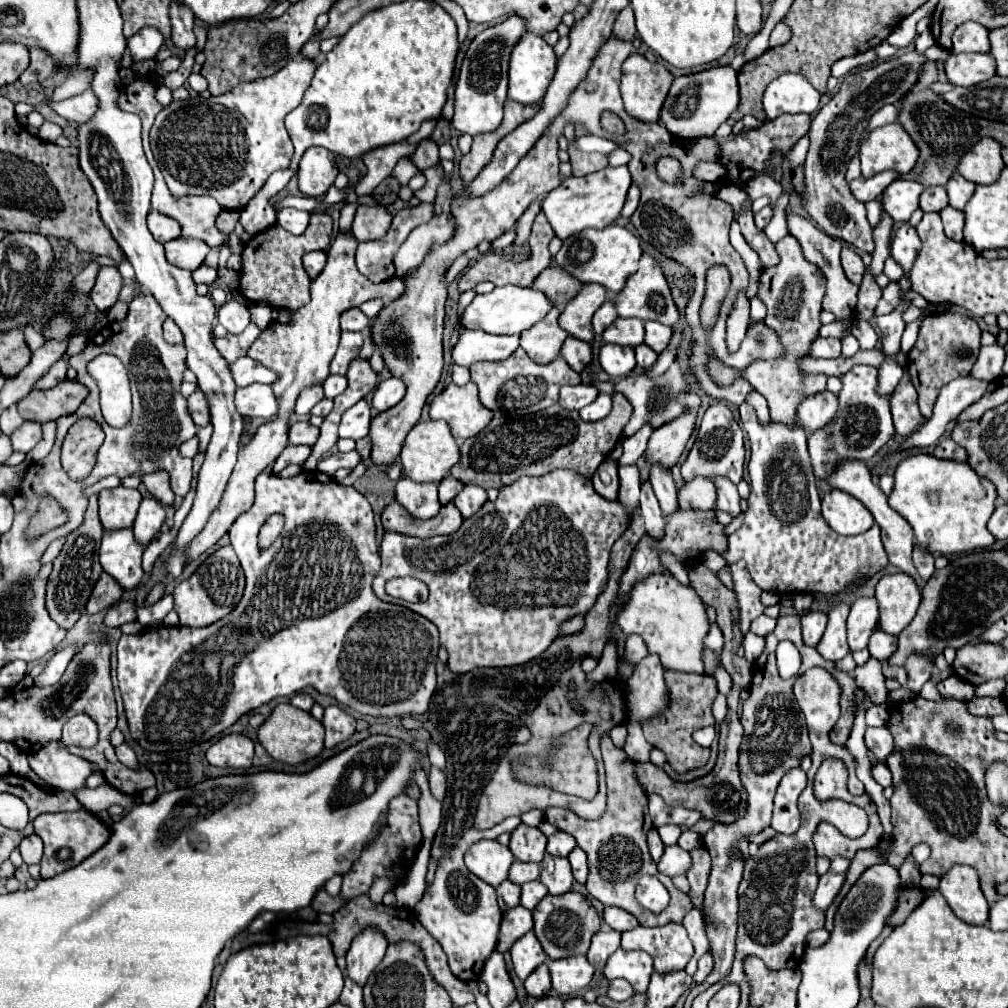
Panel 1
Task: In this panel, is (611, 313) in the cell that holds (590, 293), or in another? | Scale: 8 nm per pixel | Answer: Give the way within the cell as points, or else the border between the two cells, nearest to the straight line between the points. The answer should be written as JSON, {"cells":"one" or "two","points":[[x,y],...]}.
{"cells":"two","points":[[598,339],[595,336],[593,330],[592,319],[595,315],[595,312],[609,298]]}

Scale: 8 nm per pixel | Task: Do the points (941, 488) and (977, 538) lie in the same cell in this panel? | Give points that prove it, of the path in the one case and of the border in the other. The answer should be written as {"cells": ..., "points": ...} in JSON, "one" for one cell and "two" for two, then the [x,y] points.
{"cells":"one","points":[[967,530],[971,539]]}

